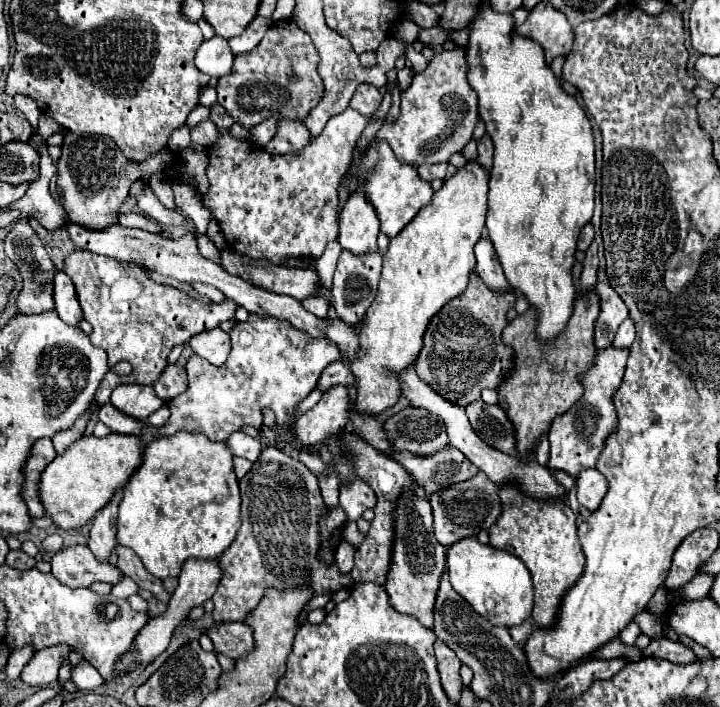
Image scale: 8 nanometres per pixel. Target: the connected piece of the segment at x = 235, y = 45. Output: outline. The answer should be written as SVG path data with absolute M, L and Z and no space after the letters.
M255 17L251 21L251 25L237 37L231 37L229 39L229 47L231 47L231 53L233 55L239 55L239 53L245 53L245 51L251 51L255 45L259 45L259 41L263 39L265 31L273 25L271 19L265 19L265 17Z

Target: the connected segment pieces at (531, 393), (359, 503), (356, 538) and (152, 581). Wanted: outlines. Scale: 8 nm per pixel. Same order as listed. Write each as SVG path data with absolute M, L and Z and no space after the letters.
M589 291L587 295L577 297L575 301L575 309L573 315L565 327L565 331L551 343L541 343L535 337L535 311L527 309L523 315L517 315L517 319L513 319L501 335L501 341L505 347L513 349L513 369L505 375L503 383L499 383L497 387L497 397L499 397L499 407L503 407L503 411L507 413L507 417L511 419L513 427L515 427L515 447L521 459L529 459L533 449L537 447L541 435L545 435L553 423L555 417L567 413L583 395L583 383L581 377L591 369L595 355L597 355L597 347L595 347L595 337L593 337L593 327L599 315L599 297L593 291Z
M355 479L353 483L347 483L345 487L341 485L339 507L345 511L347 521L357 521L365 509L375 507L375 493L365 481Z
M349 522L343 529L342 536L343 539L349 541L355 547L358 547L364 541L366 534L363 534L358 530L357 524L355 522Z
M117 545L117 567L121 569L123 575L131 577L141 589L151 591L159 601L163 601L163 603L169 601L167 591L163 591L161 579L155 579L151 573L147 573L141 559L125 545Z

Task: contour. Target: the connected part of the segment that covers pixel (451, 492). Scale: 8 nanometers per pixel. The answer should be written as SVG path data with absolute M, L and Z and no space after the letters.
M477 473L469 481L451 485L447 491L433 493L429 497L429 503L433 507L433 529L435 529L437 541L449 547L463 537L471 537L471 535L477 535L481 529L489 529L501 511L501 499L497 495L497 489L499 487L491 483L487 475Z

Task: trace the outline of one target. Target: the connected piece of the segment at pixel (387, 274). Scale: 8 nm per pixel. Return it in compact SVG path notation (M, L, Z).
M471 159L465 167L457 169L457 173L443 181L443 187L435 191L431 205L423 207L415 219L389 243L389 249L383 255L383 271L379 279L379 291L371 307L367 309L365 321L359 331L361 351L359 357L351 363L351 371L357 379L357 397L355 407L361 413L377 415L383 409L395 405L399 397L399 383L397 373L411 365L417 353L423 347L423 331L435 315L449 299L461 295L467 289L469 273L475 269L475 255L473 247L481 239L485 221L487 221L487 181L489 171L477 161Z

